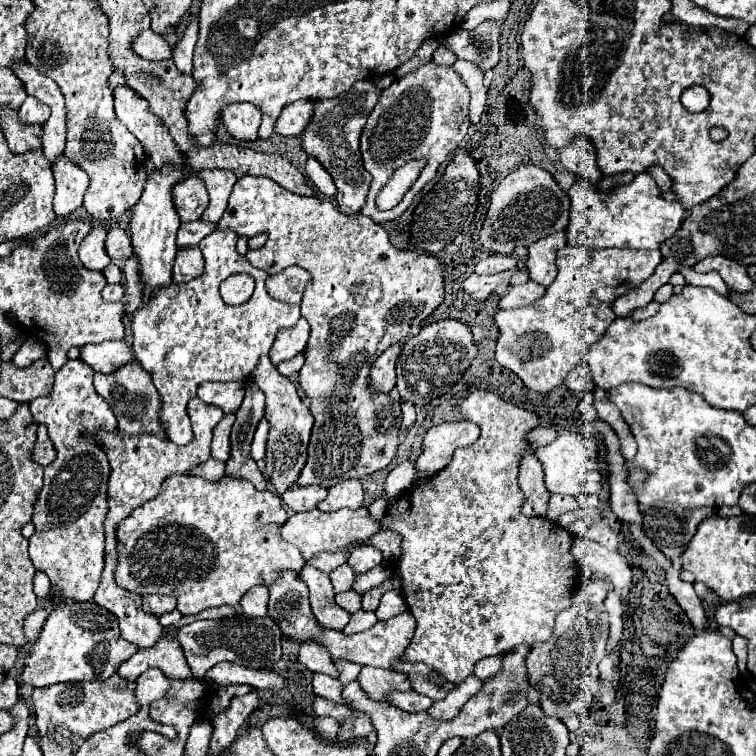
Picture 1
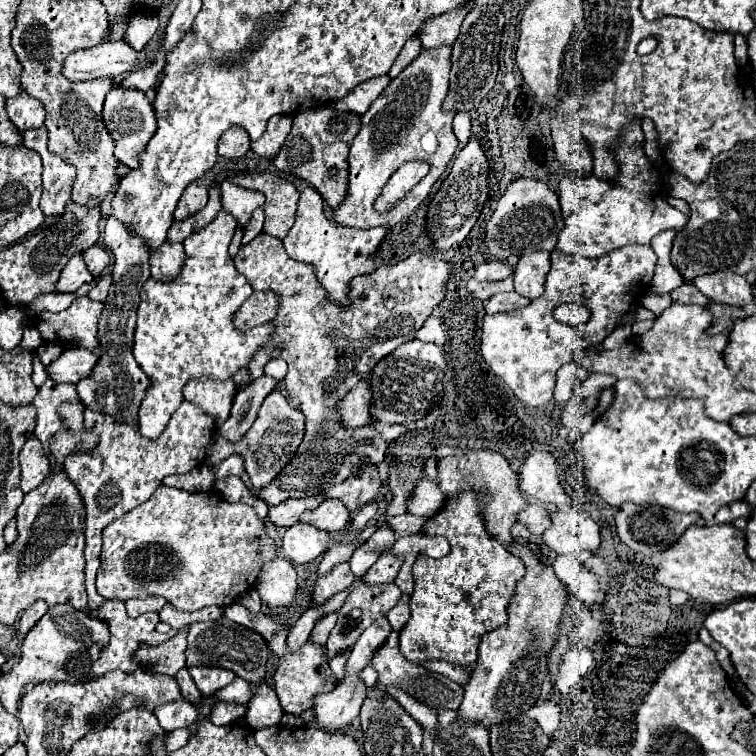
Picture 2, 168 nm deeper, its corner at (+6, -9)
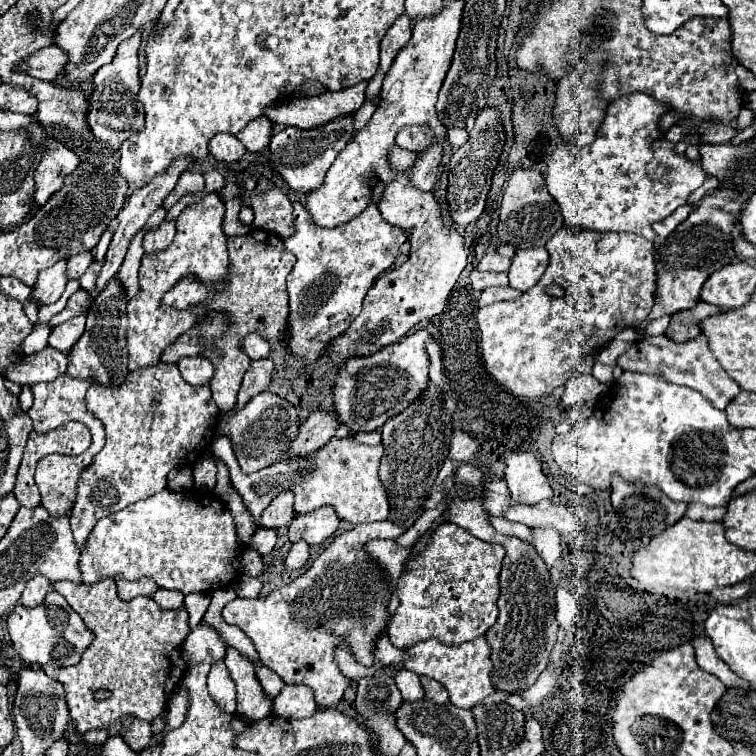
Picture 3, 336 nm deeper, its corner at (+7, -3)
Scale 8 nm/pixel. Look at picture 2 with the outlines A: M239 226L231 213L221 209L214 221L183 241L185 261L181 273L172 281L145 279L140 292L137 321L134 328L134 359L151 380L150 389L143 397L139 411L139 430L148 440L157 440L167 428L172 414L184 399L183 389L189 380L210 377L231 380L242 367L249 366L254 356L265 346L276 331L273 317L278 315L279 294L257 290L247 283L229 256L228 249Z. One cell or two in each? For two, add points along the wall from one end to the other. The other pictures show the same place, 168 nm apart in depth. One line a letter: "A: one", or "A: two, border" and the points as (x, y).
A: two, border (255, 291), (234, 313), (234, 326), (243, 331), (259, 323), (272, 321)

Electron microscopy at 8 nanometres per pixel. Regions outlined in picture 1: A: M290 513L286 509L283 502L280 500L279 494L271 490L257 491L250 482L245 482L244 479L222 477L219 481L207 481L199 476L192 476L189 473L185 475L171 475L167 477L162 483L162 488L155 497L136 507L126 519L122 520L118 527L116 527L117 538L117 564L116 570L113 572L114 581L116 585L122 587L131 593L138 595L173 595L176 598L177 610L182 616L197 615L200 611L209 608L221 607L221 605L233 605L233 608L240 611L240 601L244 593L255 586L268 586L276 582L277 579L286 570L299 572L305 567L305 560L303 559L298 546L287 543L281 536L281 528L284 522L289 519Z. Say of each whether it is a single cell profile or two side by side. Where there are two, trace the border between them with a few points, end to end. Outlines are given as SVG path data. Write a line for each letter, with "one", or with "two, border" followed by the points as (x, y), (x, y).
A: one

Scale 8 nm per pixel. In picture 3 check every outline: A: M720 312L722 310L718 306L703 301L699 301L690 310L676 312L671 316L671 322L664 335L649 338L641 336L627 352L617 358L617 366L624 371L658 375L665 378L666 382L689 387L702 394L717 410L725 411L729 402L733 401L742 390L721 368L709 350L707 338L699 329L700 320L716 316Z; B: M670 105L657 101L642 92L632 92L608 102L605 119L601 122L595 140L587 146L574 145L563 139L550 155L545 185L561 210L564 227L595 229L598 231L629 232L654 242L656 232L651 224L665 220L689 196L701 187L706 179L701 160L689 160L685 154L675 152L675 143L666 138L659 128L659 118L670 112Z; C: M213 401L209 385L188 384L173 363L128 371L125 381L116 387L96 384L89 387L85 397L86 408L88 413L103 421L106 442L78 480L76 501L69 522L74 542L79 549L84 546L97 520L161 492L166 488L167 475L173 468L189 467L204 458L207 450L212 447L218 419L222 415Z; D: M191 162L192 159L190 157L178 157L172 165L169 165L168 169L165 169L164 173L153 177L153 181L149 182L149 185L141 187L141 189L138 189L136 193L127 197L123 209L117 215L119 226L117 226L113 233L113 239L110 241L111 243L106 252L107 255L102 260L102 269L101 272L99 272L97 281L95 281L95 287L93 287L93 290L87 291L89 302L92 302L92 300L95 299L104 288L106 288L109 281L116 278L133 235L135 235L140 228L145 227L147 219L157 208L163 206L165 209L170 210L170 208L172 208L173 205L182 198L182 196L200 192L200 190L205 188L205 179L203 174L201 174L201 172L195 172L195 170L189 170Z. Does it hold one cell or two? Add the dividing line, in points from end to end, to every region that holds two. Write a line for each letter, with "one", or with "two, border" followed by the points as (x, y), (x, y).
A: two, border (701, 333), (681, 342), (674, 341), (663, 335)
B: one
C: one
D: two, border (188, 169), (178, 177), (176, 184), (162, 200), (162, 205)

